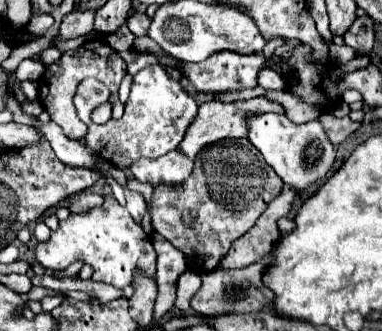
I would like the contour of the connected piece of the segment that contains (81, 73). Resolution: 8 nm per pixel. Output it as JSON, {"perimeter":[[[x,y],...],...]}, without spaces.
{"perimeter":[[[88,39],[84,45],[80,45],[74,51],[66,51],[56,63],[52,63],[50,67],[46,67],[44,75],[38,81],[38,85],[40,85],[38,87],[38,101],[48,111],[50,119],[62,127],[62,131],[64,131],[66,137],[82,141],[84,135],[86,135],[86,131],[88,131],[88,127],[84,123],[80,123],[80,119],[76,115],[76,109],[74,109],[74,103],[72,103],[76,87],[80,85],[82,79],[94,77],[94,79],[102,81],[112,94],[117,94],[118,85],[120,85],[120,81],[122,81],[122,77],[126,73],[128,73],[126,71],[126,63],[118,57],[116,51],[112,51],[102,39]]]}

